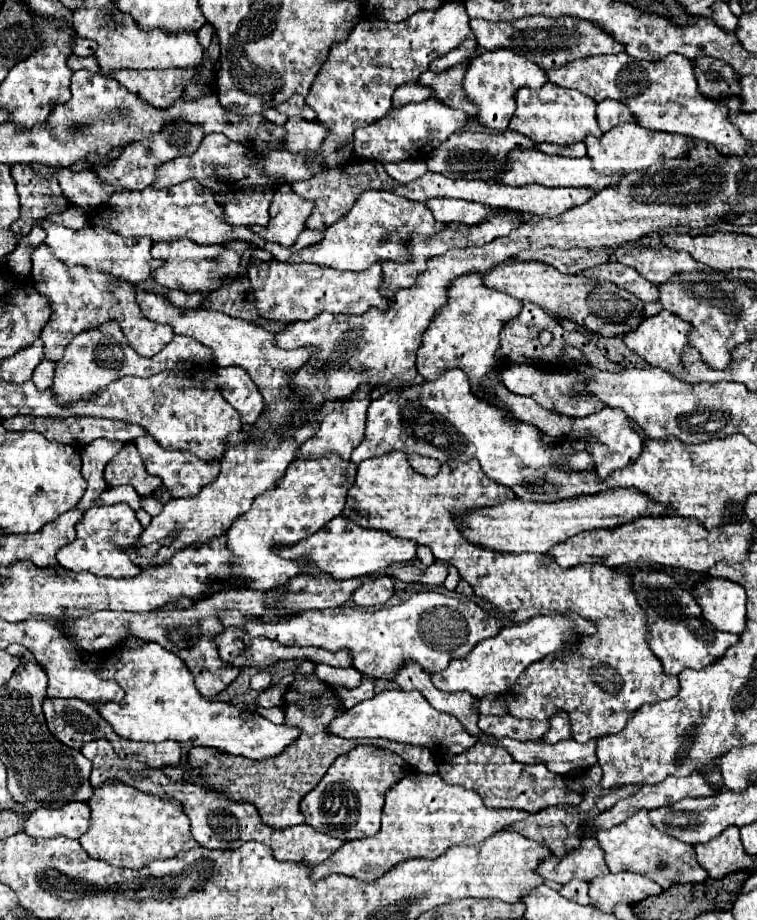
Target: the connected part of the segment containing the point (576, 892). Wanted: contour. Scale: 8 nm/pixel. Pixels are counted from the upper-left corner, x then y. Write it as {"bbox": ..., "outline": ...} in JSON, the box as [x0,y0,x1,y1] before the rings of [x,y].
{"bbox":[560,880,590,904],"outline":[[[570,880],[568,884],[562,886],[560,894],[566,896],[568,900],[578,902],[578,904],[590,904],[590,898],[588,898],[588,882],[582,882],[582,880]]]}

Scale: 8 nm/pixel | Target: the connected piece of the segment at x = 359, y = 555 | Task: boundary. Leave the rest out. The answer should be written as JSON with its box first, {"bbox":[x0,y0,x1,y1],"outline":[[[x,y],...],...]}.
{"bbox":[280,516,418,578],"outline":[[[338,516],[336,520],[330,520],[324,528],[314,532],[312,536],[300,540],[298,544],[294,544],[290,548],[284,548],[280,552],[280,556],[292,558],[292,560],[300,558],[300,556],[308,556],[308,566],[304,568],[304,572],[322,570],[334,578],[354,578],[354,576],[372,574],[372,572],[392,566],[392,564],[408,562],[416,556],[416,548],[418,548],[418,544],[414,540],[394,538],[388,532],[378,532],[372,528],[360,528],[352,520]]]}

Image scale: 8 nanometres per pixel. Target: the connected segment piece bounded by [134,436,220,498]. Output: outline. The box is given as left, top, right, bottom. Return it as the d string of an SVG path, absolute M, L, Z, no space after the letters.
M142 436L136 442L136 448L144 460L144 466L150 474L162 478L162 482L166 484L166 488L170 490L172 498L188 498L194 496L204 484L208 484L210 480L216 478L218 470L220 470L220 462L218 460L200 460L198 456L192 456L192 452L180 452L180 450L166 450L160 448L160 444L156 444L156 440L152 440L152 436Z

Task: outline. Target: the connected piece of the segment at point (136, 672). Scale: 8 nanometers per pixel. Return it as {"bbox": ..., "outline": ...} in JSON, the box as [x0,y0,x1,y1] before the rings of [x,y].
{"bbox":[96,642,298,760],"outline":[[[156,642],[142,648],[122,648],[120,652],[108,652],[102,656],[102,662],[102,674],[116,678],[126,690],[126,696],[118,704],[96,704],[96,708],[122,738],[140,742],[176,740],[192,746],[212,746],[222,752],[252,760],[264,760],[268,756],[280,754],[298,736],[298,728],[280,726],[260,714],[244,712],[226,702],[202,698],[186,664]]]}

